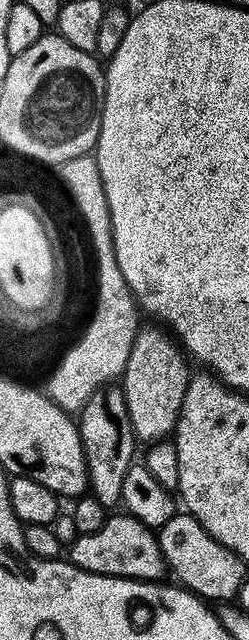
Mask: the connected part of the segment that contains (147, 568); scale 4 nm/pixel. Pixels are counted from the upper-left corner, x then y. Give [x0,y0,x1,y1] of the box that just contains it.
[70,512,166,582]

